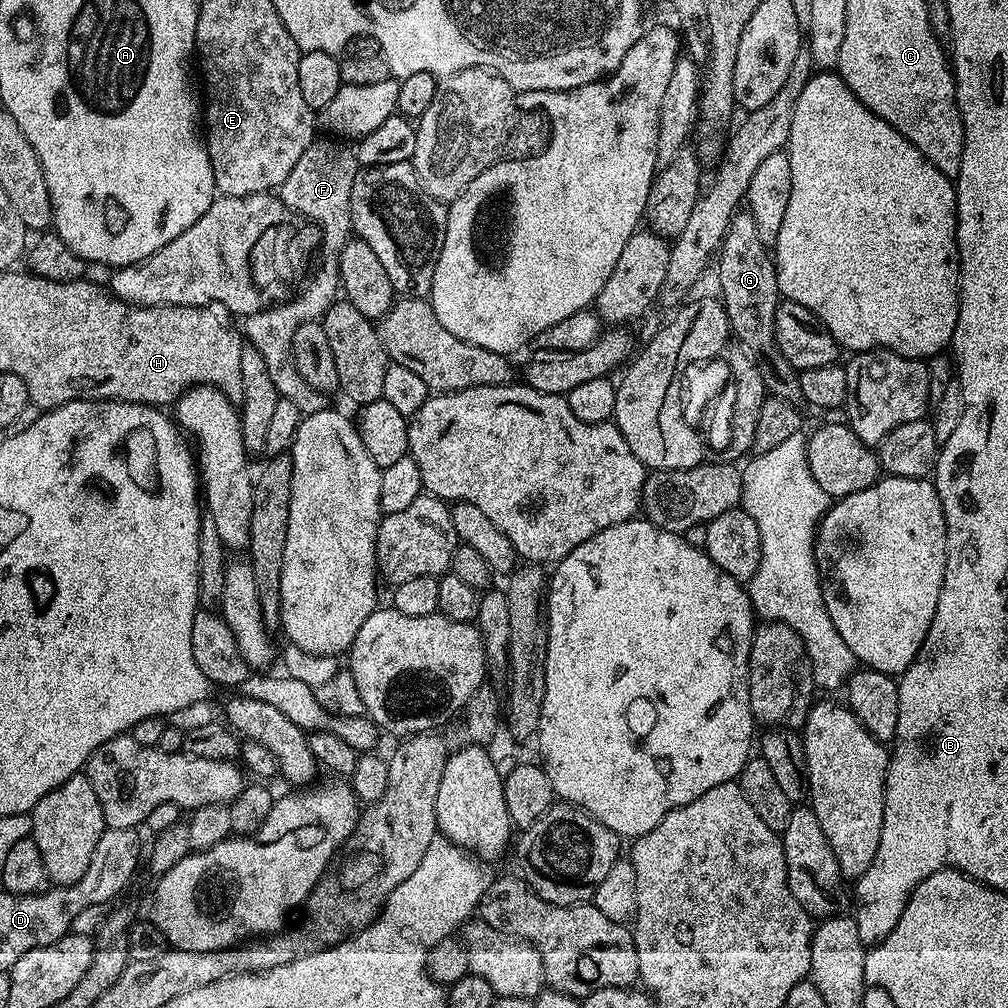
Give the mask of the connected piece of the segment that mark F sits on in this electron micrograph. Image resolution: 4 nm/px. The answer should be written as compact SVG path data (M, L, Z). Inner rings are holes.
M317 138L312 141L306 154L302 154L302 158L298 158L298 166L294 166L294 170L290 170L290 178L286 178L286 182L278 189L279 198L287 208L315 223L322 237L324 265L317 270L316 276L309 278L308 285L289 304L280 302L275 306L264 308L261 312L247 317L242 324L242 332L247 341L260 351L262 358L266 358L266 370L269 371L270 379L273 380L278 394L283 399L294 402L294 406L298 406L298 410L304 416L325 411L325 393L314 390L314 386L310 386L310 382L306 382L306 378L302 378L302 374L298 374L298 370L294 366L293 325L289 323L282 325L281 328L268 328L268 320L292 320L291 322L320 320L324 311L331 304L336 303L338 293L342 288L339 252L344 249L353 235L350 194L358 165L355 151L344 145L347 143L337 142L332 138L324 139L328 140Z

